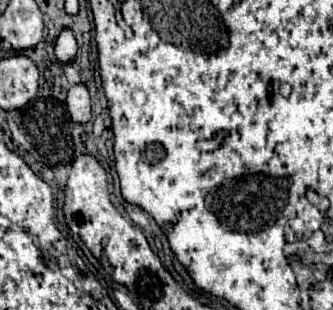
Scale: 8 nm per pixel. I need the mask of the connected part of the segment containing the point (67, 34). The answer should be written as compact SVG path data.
M63 27L55 39L55 59L65 65L65 63L71 63L75 55L77 55L75 33L69 27Z

